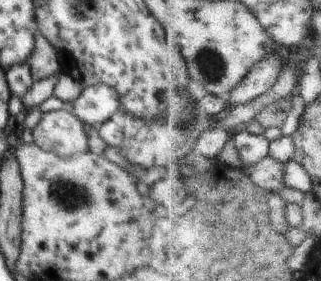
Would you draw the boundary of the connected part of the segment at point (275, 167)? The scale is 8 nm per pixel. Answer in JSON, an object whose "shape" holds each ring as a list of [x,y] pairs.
{"shape":[[[272,155],[254,167],[245,167],[246,173],[252,177],[254,185],[270,192],[280,192],[286,187],[286,164]]]}

